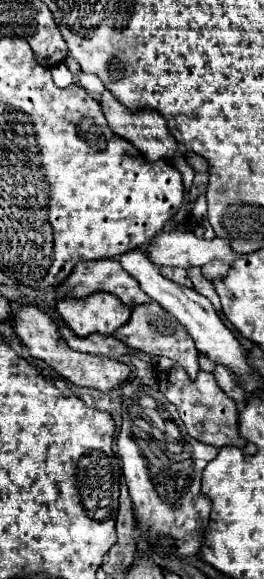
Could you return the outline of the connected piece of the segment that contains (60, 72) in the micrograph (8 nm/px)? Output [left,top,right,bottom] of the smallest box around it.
[52,63,74,87]

